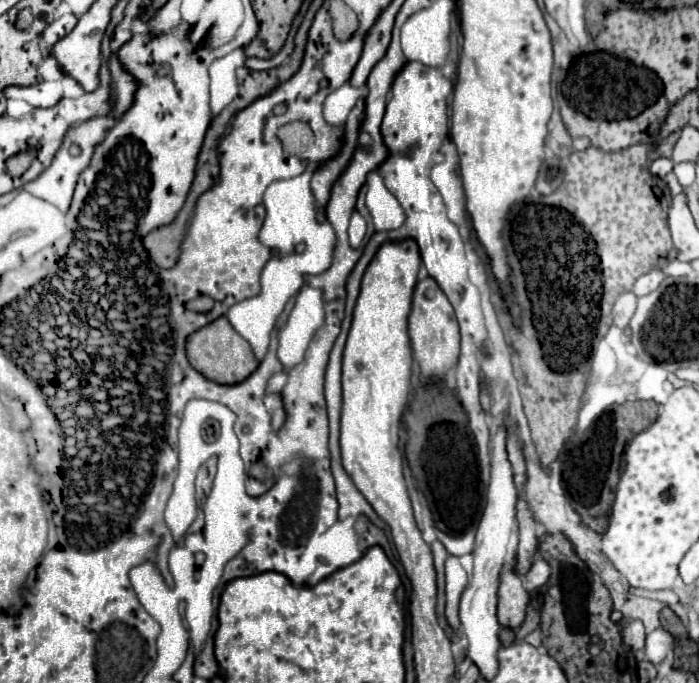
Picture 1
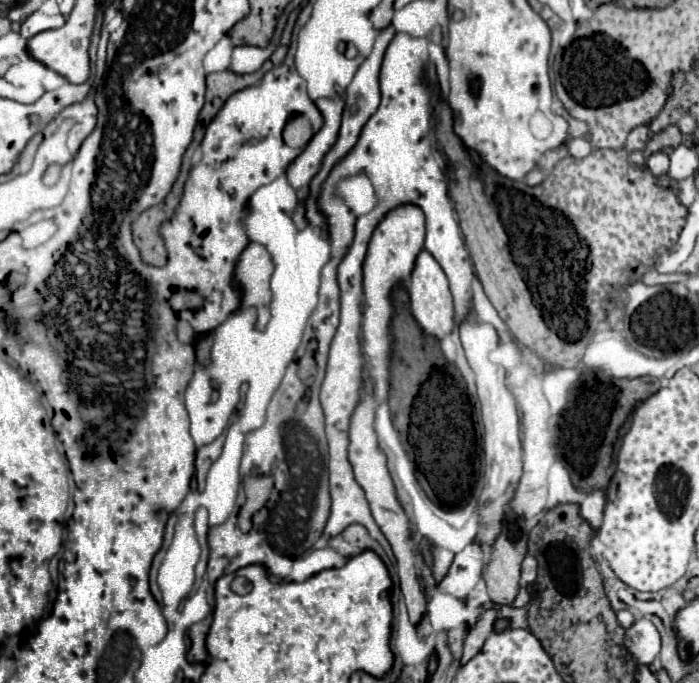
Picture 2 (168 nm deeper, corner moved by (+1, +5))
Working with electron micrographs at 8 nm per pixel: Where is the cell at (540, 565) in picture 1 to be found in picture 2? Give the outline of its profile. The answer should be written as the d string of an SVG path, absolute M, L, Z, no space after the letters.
M526 556L522 562L522 576L520 586L526 588L536 580L536 560L532 556Z

